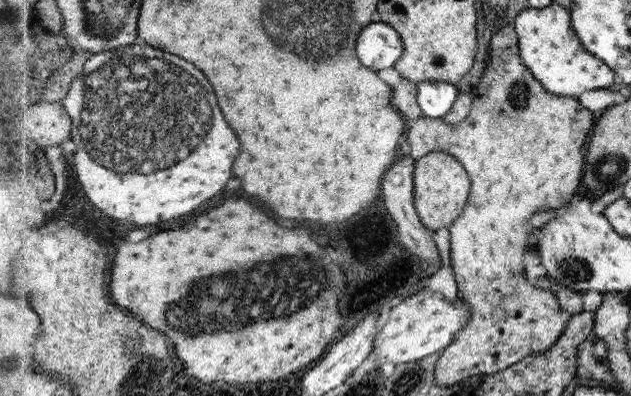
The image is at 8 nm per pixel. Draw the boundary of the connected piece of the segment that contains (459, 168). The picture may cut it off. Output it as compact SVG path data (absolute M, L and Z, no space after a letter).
M445 151L428 153L416 160L414 166L414 206L421 223L433 231L448 228L459 217L469 197L471 183L466 168Z

